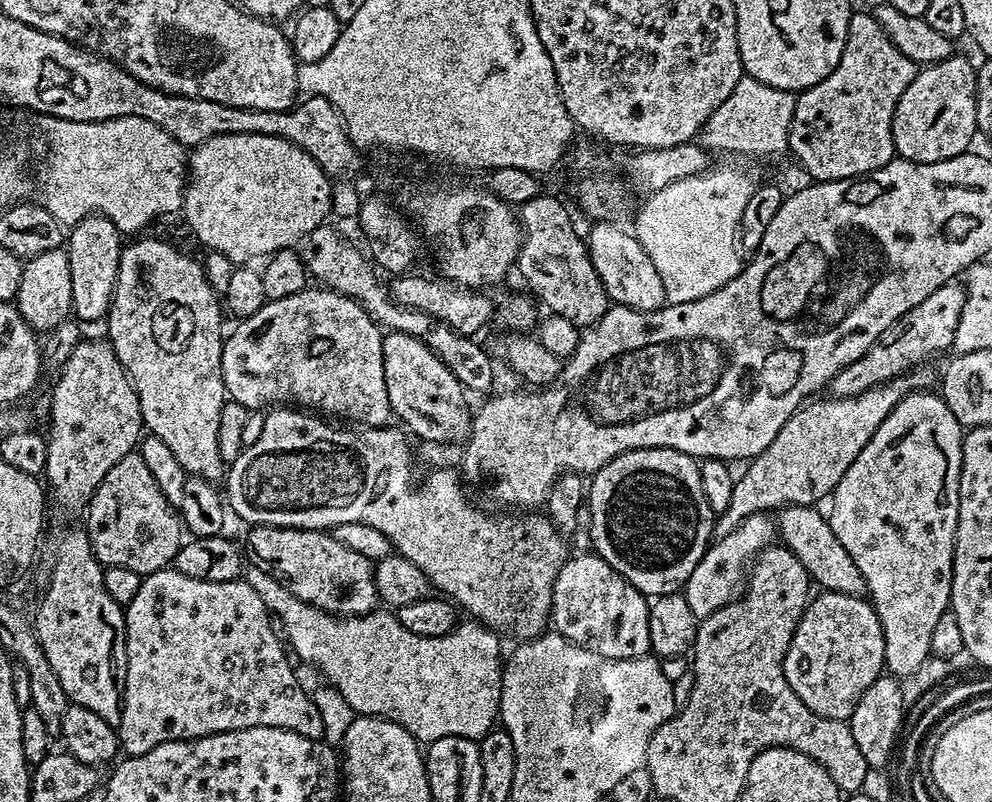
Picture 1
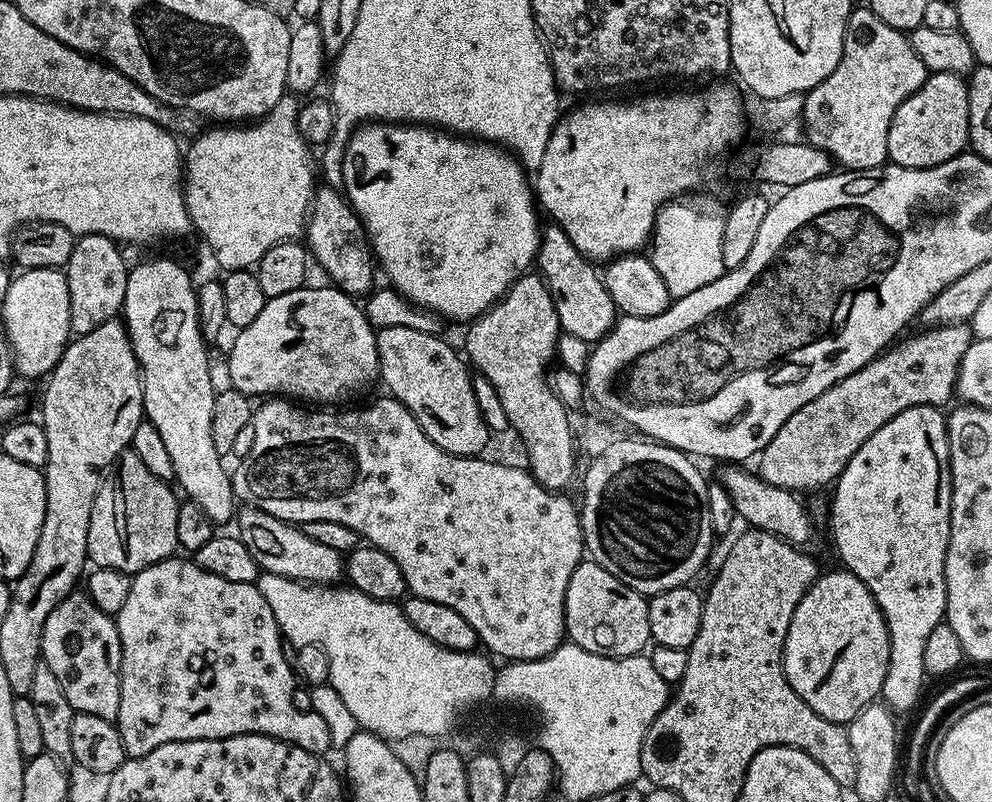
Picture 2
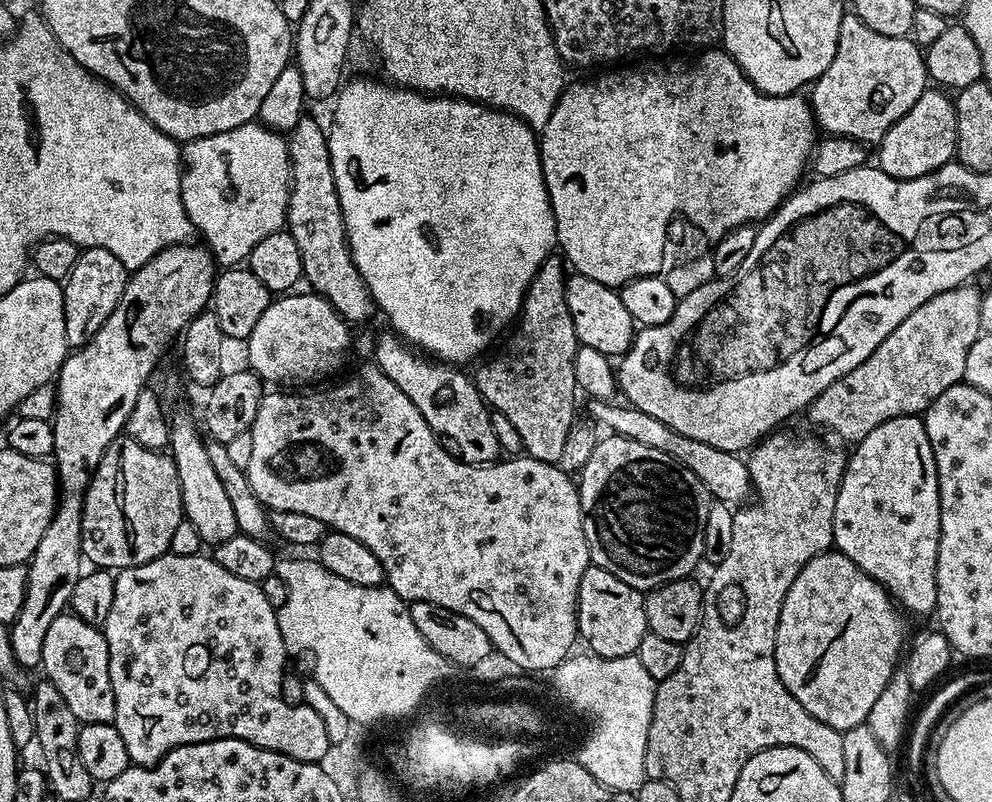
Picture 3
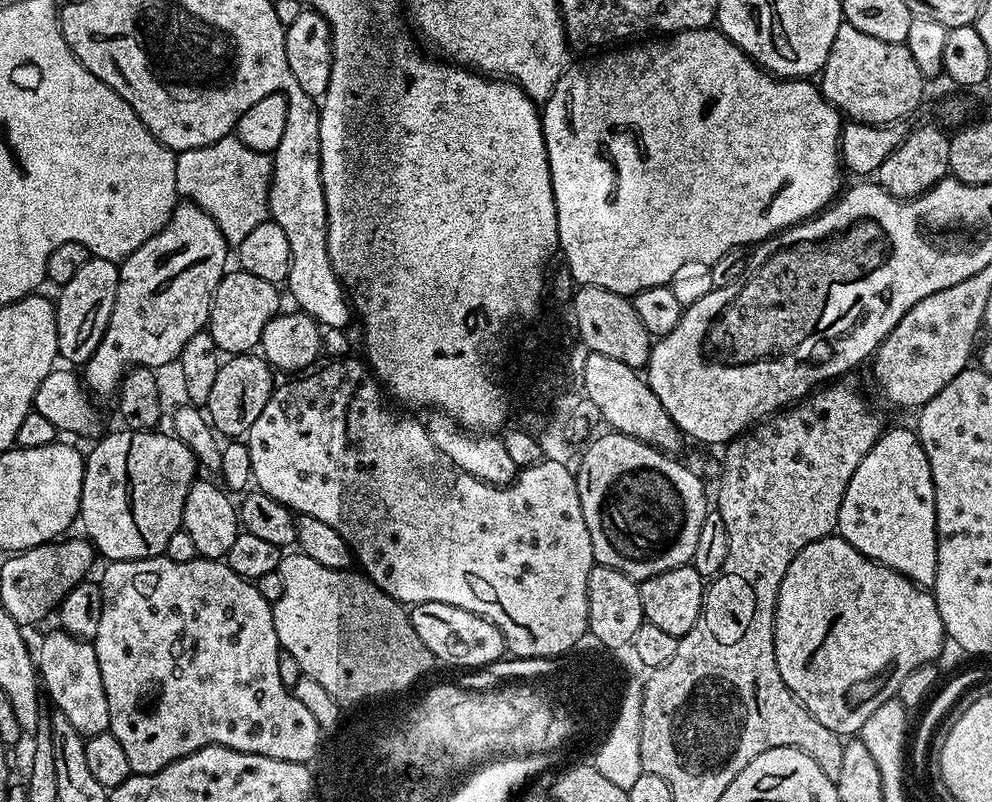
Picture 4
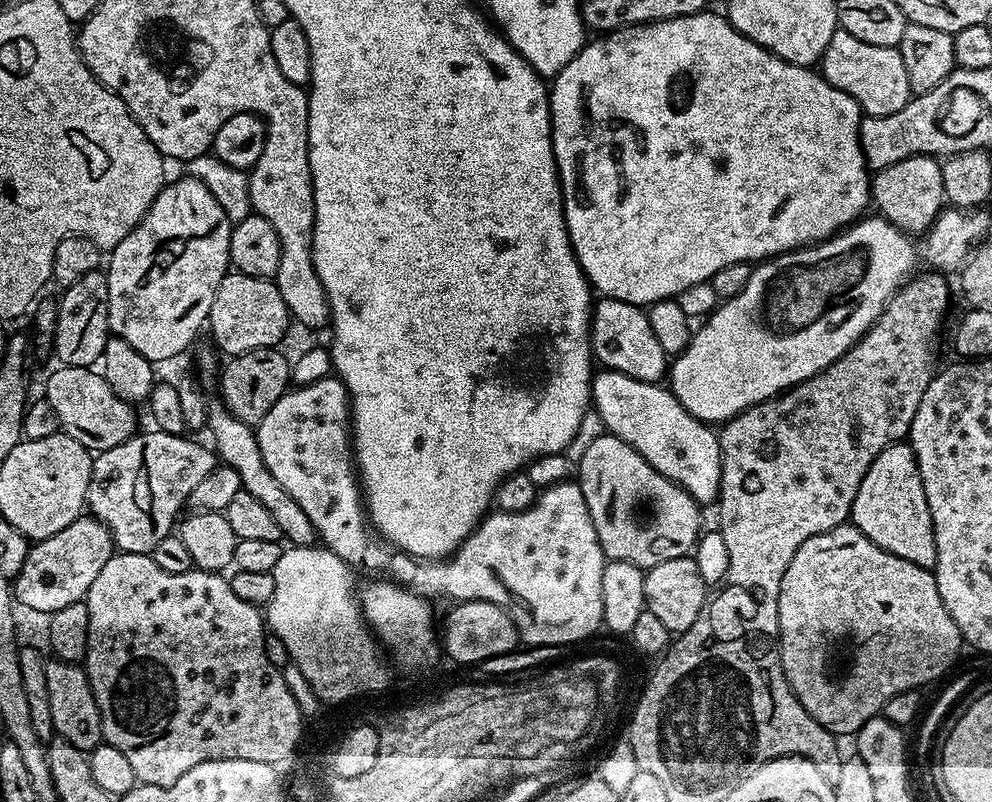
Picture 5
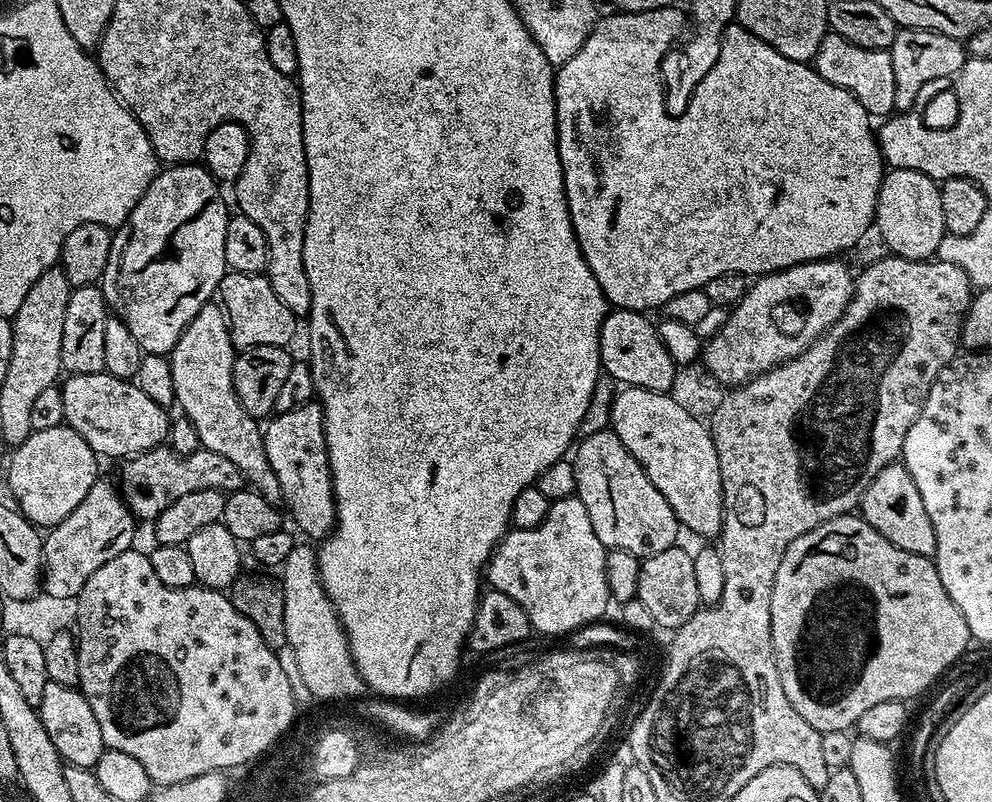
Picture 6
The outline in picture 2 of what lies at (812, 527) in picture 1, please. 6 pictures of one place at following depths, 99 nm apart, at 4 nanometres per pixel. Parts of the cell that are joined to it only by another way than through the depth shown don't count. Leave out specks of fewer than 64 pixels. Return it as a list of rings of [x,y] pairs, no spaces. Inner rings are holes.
[[[724,466],[718,476],[718,482],[730,494],[734,510],[741,521],[745,520],[749,529],[757,532],[769,532],[780,537],[786,544],[808,546],[812,540],[812,520],[804,509],[799,495],[790,488],[779,488],[766,482],[755,471],[743,472],[740,466]]]

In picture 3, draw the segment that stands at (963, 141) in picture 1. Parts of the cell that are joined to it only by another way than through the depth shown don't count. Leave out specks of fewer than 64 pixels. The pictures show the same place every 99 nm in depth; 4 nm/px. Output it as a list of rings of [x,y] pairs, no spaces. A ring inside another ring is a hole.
[[[932,86],[924,91],[918,102],[914,102],[914,106],[910,106],[910,110],[906,110],[906,114],[902,114],[902,118],[898,118],[898,122],[894,122],[894,126],[890,126],[890,130],[886,130],[879,142],[880,153],[875,163],[883,172],[890,174],[890,178],[922,178],[936,172],[943,164],[953,163],[957,138],[958,122],[953,97],[947,91]]]

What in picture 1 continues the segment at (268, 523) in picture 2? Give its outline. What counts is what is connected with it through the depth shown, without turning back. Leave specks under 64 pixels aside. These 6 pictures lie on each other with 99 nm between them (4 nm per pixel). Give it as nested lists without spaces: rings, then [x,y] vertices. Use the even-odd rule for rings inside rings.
[[[257,524],[247,529],[248,537],[242,540],[242,548],[246,560],[251,567],[270,574],[290,594],[294,594],[302,602],[329,612],[331,616],[365,616],[377,607],[376,573],[373,561],[362,558],[362,554],[342,546],[342,542],[334,542],[334,538],[324,530],[315,528],[279,528],[269,524]]]

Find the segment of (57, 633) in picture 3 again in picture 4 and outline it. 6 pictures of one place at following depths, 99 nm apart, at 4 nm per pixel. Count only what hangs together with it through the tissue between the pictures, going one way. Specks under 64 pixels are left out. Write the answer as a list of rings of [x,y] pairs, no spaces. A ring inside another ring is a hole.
[[[55,630],[40,644],[38,675],[43,691],[48,691],[52,708],[66,716],[67,721],[82,737],[97,736],[109,731],[110,706],[106,706],[106,690],[102,686],[102,672],[98,670],[95,647],[87,639]]]

